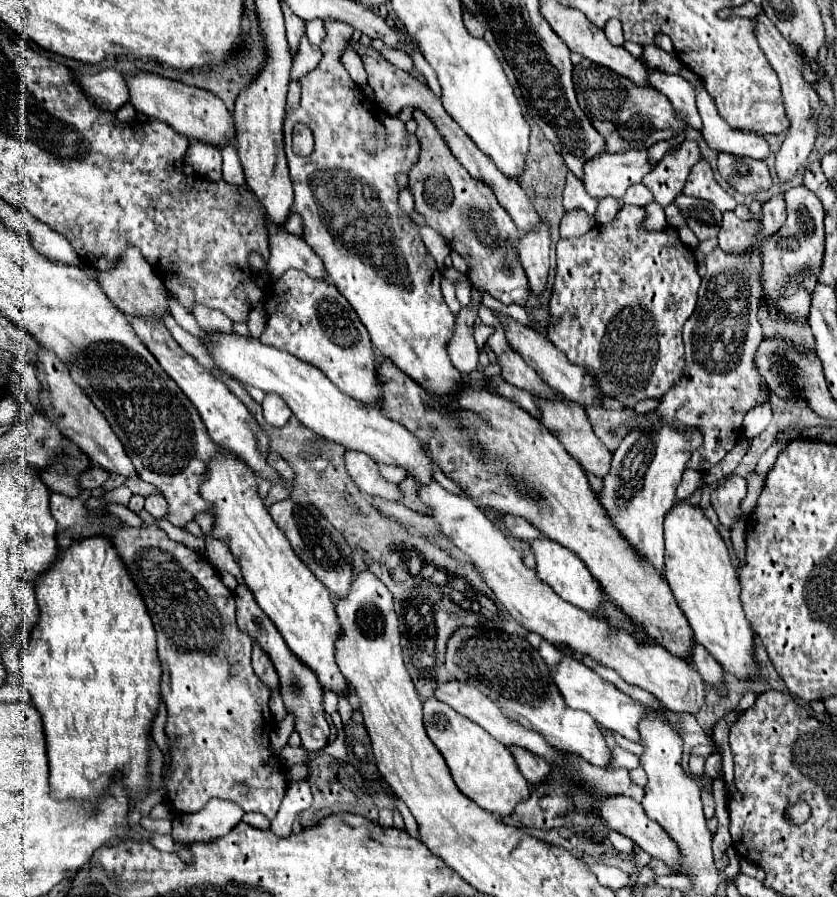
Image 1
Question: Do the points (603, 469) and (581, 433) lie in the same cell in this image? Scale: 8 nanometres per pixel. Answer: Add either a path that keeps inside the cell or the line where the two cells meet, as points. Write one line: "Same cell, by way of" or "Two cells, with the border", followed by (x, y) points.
Same cell, by way of (592, 454)

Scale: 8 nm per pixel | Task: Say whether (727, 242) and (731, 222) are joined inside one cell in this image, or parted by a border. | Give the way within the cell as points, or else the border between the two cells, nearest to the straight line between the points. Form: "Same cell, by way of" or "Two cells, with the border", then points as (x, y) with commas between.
Same cell, by way of (735, 233)

